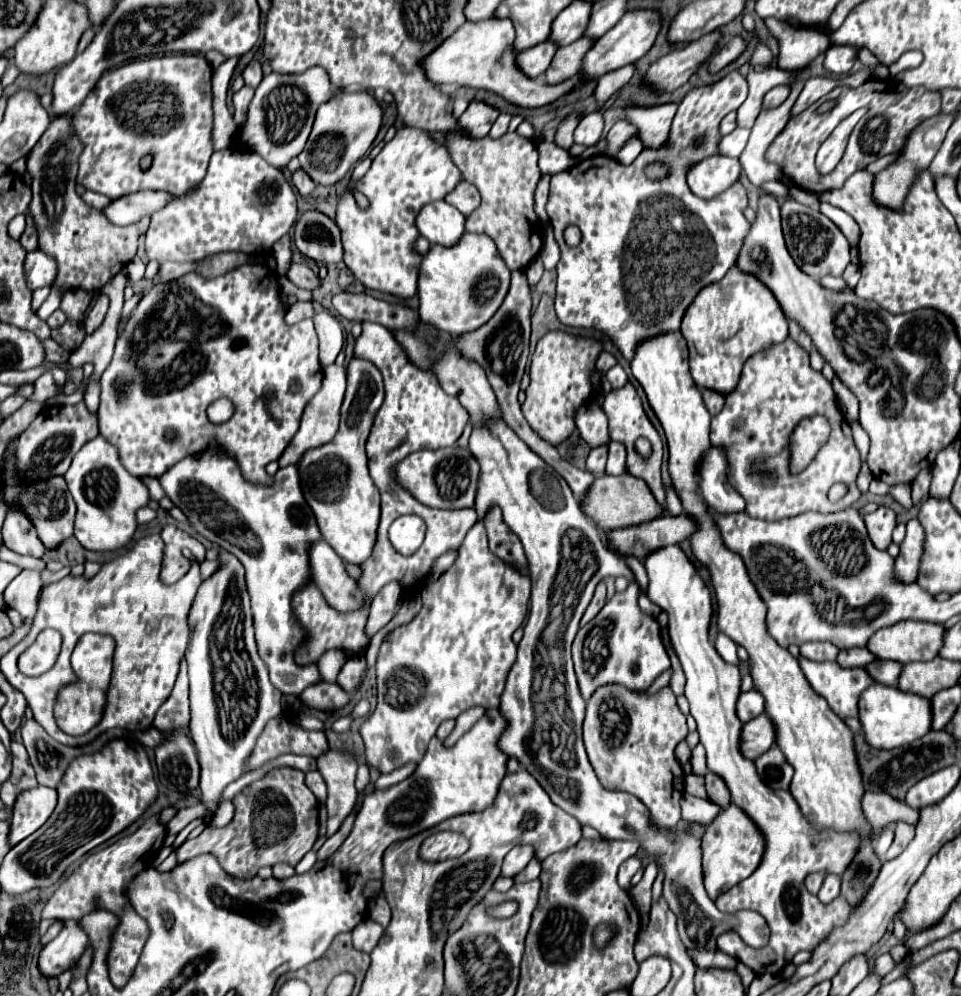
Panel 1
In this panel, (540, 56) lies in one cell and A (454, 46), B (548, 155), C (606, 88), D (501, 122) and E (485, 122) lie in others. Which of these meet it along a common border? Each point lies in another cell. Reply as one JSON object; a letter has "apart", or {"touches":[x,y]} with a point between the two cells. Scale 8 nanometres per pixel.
{"A":{"touches":[523,71]},"B":"apart","C":"apart","D":"apart","E":"apart"}

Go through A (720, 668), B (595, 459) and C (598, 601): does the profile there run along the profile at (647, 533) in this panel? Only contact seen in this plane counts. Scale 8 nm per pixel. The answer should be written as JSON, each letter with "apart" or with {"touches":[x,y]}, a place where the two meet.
{"A":{"touches":[659,548]},"B":"apart","C":"apart"}

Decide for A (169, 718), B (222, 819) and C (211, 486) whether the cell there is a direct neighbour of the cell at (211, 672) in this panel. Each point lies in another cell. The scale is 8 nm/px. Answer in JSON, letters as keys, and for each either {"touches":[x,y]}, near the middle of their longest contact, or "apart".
{"A":{"touches":[188,690]},"B":{"touches":[214,814]},"C":{"touches":[252,619]}}

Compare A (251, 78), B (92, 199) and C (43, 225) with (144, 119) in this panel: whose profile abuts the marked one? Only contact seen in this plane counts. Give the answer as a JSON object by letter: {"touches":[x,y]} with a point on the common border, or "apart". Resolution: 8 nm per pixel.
{"A":"apart","B":{"touches":[99,193]},"C":{"touches":[81,147]}}

